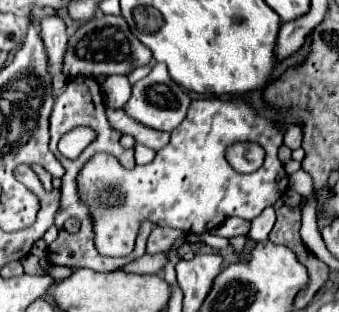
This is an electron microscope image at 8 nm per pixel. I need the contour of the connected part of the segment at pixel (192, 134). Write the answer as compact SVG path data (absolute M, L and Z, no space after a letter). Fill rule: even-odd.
M238 96L231 100L207 97L191 102L187 118L171 132L169 144L157 152L151 164L135 166L133 170L127 170L113 156L95 154L79 174L79 194L81 194L81 200L91 208L95 216L97 250L105 256L129 256L131 248L135 246L139 224L143 220L151 220L155 226L169 226L169 228L179 228L185 232L203 234L203 232L211 232L225 218L231 218L231 216L237 216L243 220L257 218L267 206L273 206L289 188L289 176L281 160L277 158L277 150L281 144L283 144L283 130L271 120L259 118L251 102L245 97ZM241 140L253 140L265 148L263 166L251 174L237 174L223 156L229 144L241 142ZM109 188L113 188L115 192L119 190L125 202L121 206L113 206L105 210L103 192L107 192Z

